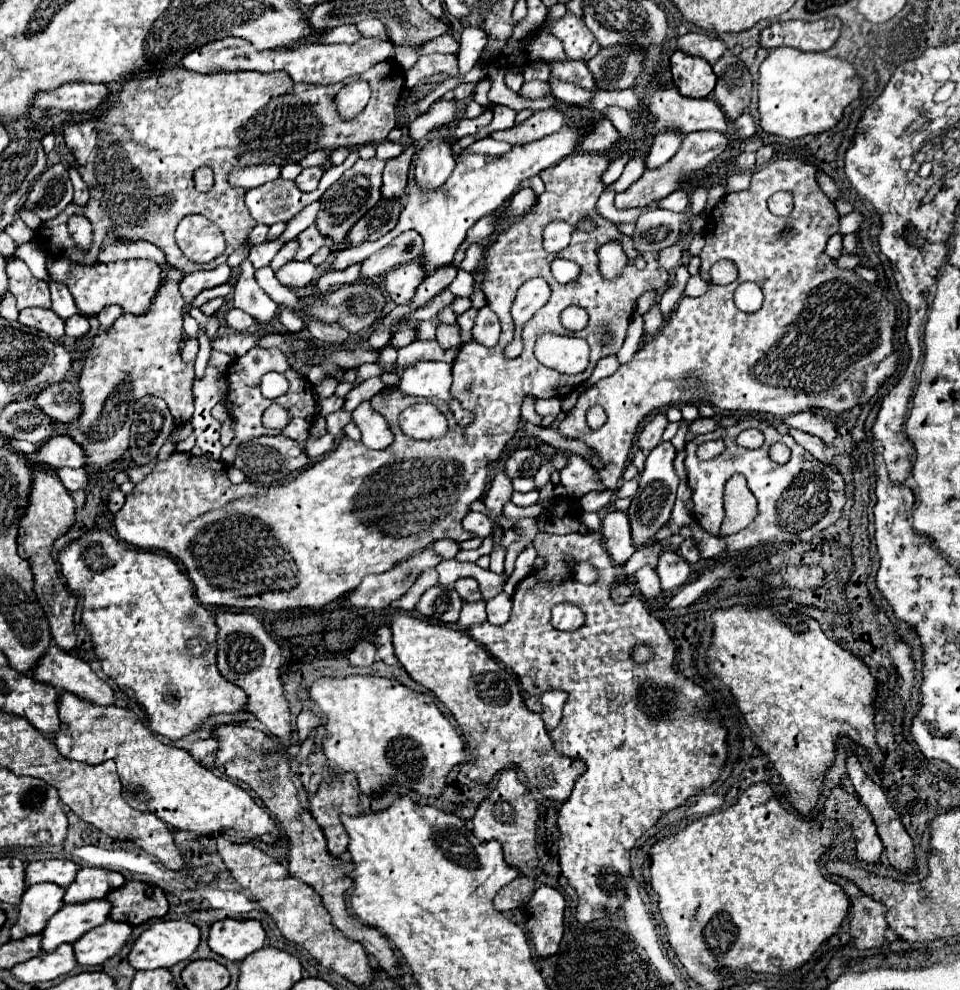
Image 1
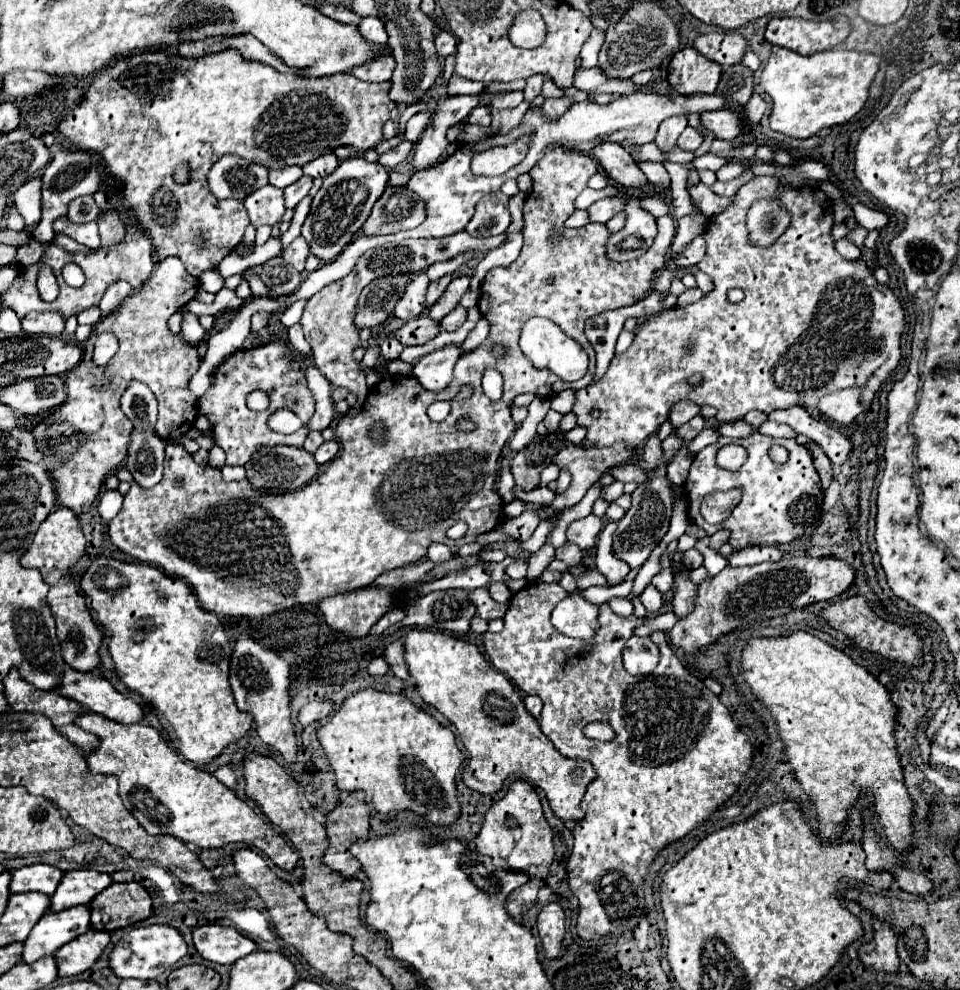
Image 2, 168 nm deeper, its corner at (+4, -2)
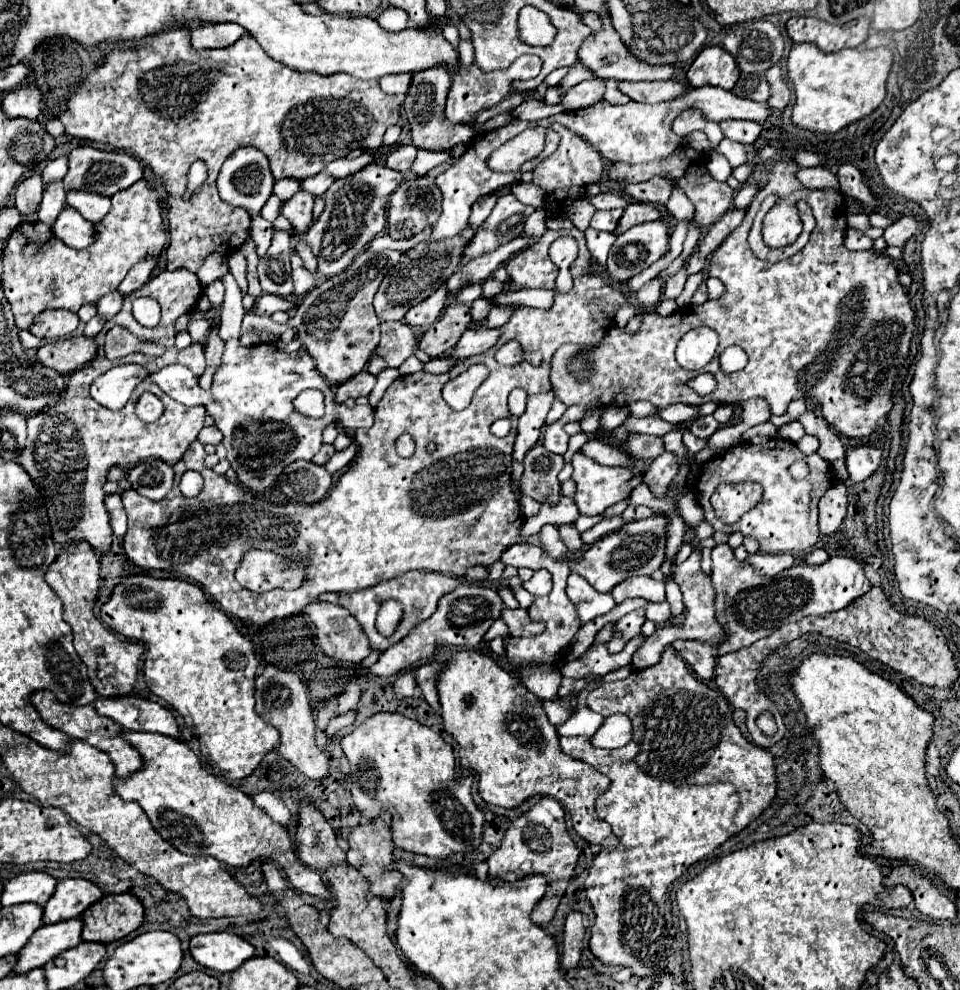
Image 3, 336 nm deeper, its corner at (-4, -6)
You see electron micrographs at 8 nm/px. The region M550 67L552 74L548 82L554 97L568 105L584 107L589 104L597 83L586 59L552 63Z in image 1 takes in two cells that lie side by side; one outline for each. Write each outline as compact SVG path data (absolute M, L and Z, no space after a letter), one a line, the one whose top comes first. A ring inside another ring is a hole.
M586 59L552 63L550 67L551 73L564 82L579 85L586 91L595 92L597 90L597 83L594 80L593 73L590 72Z
M551 74L549 78L548 82L551 87L551 93L554 97L557 97L561 103L568 105L576 104L580 107L584 107L589 104L590 98L593 97L593 92L586 91L579 85L564 82L553 74Z

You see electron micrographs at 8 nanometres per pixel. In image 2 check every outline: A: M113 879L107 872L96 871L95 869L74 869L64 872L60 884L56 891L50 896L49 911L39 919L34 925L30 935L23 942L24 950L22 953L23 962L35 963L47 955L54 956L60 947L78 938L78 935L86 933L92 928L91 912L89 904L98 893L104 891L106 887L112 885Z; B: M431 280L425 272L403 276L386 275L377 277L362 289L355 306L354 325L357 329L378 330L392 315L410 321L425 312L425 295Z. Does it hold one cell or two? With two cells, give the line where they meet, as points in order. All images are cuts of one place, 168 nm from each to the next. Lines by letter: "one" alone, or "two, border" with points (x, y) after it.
A: two, border (88, 905), (77, 904), (62, 910), (49, 910)
B: two, border (410, 275), (404, 290), (395, 302), (393, 314)

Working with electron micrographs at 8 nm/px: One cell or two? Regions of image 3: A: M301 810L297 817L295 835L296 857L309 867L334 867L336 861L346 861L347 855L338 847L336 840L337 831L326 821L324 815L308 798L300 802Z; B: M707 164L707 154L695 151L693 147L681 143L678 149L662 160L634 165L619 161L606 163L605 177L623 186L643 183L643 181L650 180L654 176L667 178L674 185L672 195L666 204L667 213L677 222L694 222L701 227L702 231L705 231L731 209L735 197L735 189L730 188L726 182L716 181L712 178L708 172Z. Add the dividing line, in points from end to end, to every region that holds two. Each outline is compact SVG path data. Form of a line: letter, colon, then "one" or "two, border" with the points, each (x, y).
A: one
B: two, border (674, 186), (693, 205), (693, 221)

